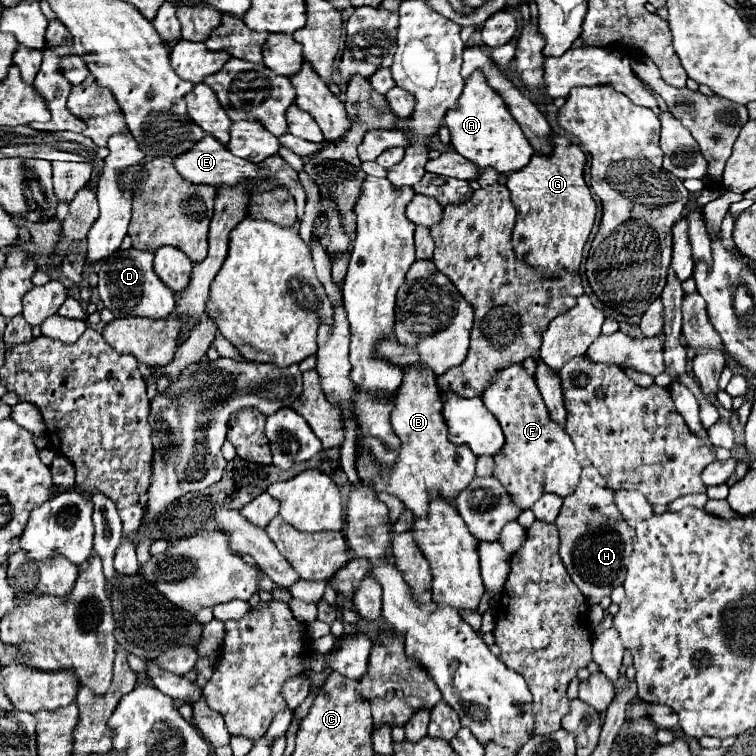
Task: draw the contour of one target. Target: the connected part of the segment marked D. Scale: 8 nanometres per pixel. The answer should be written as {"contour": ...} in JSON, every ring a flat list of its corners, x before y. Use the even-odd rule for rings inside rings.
{"contour":[[135,248,129,250,117,250,109,260,101,262,99,268,99,296,115,316,147,316,147,318,165,318,175,310,175,296,161,284,157,274,153,272,153,252,135,252]]}

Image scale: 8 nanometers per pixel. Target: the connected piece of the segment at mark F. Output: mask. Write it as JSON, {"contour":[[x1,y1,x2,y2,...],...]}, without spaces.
{"contour":[[511,364,497,372,481,398,505,432,503,448,493,454,493,476,503,484,503,488,517,502,517,506,521,510,529,510,547,492,561,498,569,496,577,488,581,474,577,450,569,434,551,420,533,374,529,374,523,364]]}

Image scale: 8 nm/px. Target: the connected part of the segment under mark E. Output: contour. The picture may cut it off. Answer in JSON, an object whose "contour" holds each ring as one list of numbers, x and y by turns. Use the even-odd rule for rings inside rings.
{"contour":[[205,134,199,142,195,142,187,152,181,152,179,156,175,156,173,166,191,184,233,186,233,184,237,184,241,180,259,178,259,166,257,164,253,164,253,162,249,162,245,158,233,156,219,140,213,140,213,136,209,136,209,134]]}

